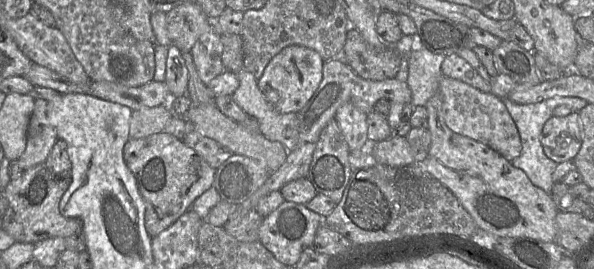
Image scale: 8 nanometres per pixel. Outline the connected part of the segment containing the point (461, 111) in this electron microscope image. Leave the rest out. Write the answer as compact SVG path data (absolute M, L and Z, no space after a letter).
M446 76L440 79L439 92L444 121L453 132L489 146L510 162L520 156L522 145L518 129L502 99Z

